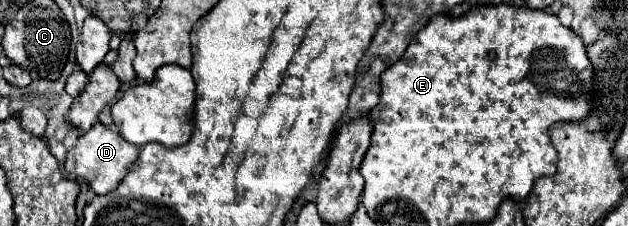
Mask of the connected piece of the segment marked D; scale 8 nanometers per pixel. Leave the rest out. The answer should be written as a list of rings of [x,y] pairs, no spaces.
[[[98,122],[80,136],[80,140],[76,142],[74,148],[68,150],[64,168],[68,174],[84,178],[96,194],[108,194],[116,188],[116,184],[120,184],[124,180],[130,166],[136,162],[138,152],[140,150],[136,146],[132,146],[130,142],[126,142],[114,128],[108,128]]]

